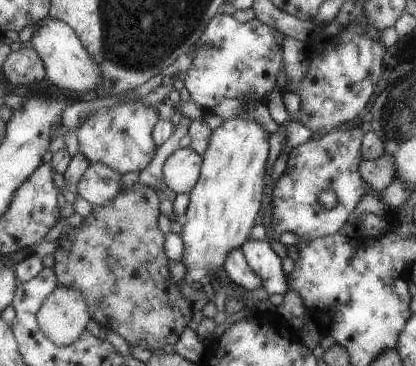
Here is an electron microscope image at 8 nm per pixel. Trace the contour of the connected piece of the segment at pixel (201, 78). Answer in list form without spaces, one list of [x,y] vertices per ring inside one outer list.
[[[212,16],[204,32],[194,44],[190,68],[186,71],[184,87],[190,94],[190,101],[206,112],[217,107],[218,100],[240,99],[246,94],[265,101],[276,84],[276,74],[282,65],[281,39],[276,30],[253,19],[237,22],[232,16]]]

